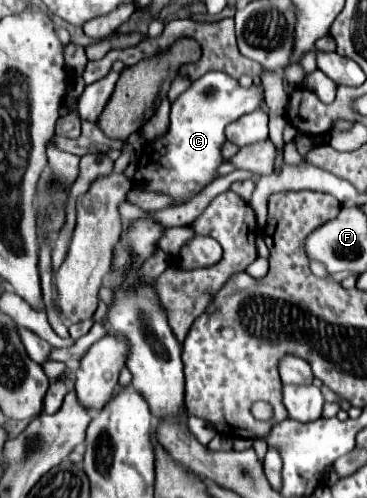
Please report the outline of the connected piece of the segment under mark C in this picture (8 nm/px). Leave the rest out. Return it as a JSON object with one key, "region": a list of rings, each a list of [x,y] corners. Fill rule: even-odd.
{"region":[[[209,71],[207,75],[195,79],[187,91],[183,91],[171,103],[171,123],[169,131],[147,143],[145,155],[141,153],[139,165],[135,171],[135,187],[139,191],[167,195],[173,199],[171,207],[179,207],[189,203],[203,187],[207,187],[213,179],[217,179],[217,169],[223,163],[223,143],[225,127],[239,119],[245,113],[257,109],[259,99],[263,95],[263,87],[253,85],[251,89],[243,89],[233,77],[223,75],[221,71]],[[143,157],[151,163],[159,165],[161,171],[143,171]]]}

